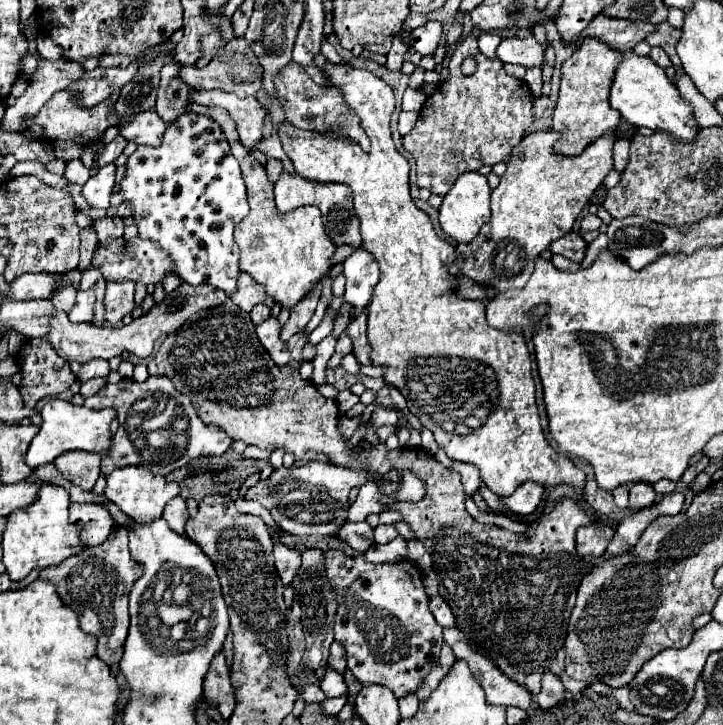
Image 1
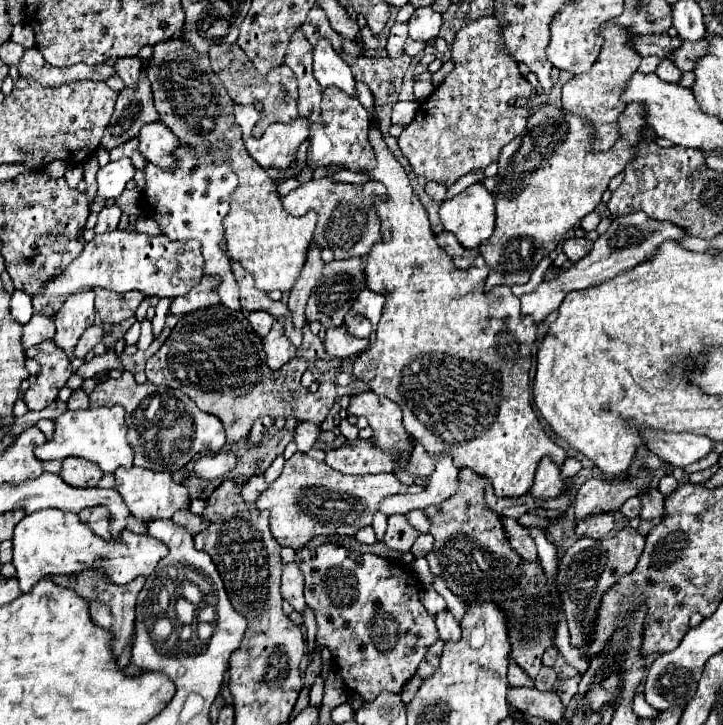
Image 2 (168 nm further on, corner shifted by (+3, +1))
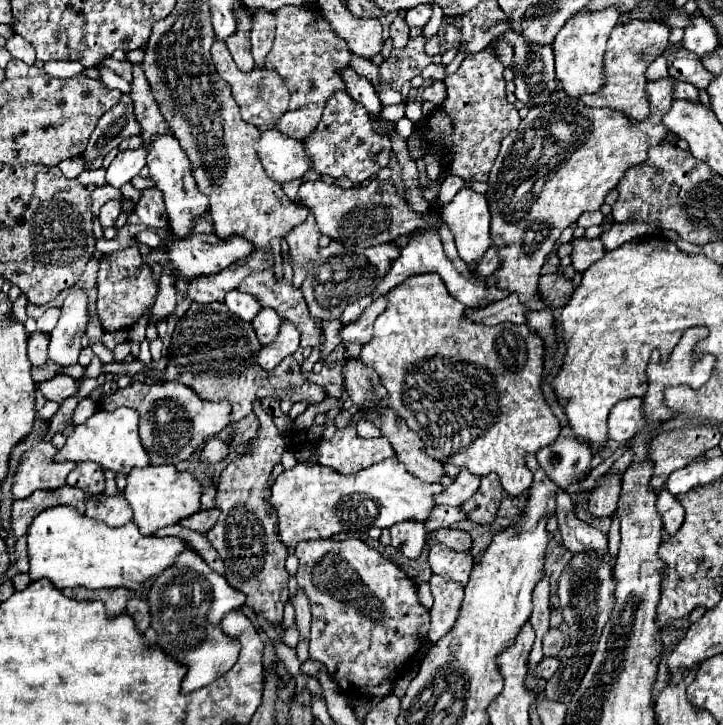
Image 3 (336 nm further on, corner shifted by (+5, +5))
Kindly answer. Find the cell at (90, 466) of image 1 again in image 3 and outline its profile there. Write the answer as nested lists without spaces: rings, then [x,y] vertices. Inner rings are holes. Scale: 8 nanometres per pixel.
[[[91,462],[77,464],[75,470],[69,474],[67,484],[81,488],[85,492],[85,496],[89,498],[89,496],[101,494],[105,490],[105,476],[103,476],[103,470],[99,464],[91,464]]]

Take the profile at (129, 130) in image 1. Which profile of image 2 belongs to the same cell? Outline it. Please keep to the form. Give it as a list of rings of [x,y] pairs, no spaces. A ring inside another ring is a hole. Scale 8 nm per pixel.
[[[161,122],[145,124],[137,138],[139,138],[139,150],[145,156],[145,160],[157,166],[167,166],[171,162],[169,156],[173,148],[177,148],[179,144],[177,136],[173,136],[173,132],[169,132],[169,128],[165,128],[165,124]]]

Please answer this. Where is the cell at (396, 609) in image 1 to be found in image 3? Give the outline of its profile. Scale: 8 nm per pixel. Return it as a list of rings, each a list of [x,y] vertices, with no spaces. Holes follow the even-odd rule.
[[[357,538],[347,540],[309,540],[297,544],[295,556],[299,558],[297,582],[311,602],[313,626],[311,626],[311,660],[319,660],[327,666],[329,676],[341,690],[353,686],[361,694],[385,696],[389,694],[393,680],[407,666],[411,656],[427,642],[429,632],[429,610],[421,606],[417,588],[407,574],[383,558],[375,548],[369,548]]]

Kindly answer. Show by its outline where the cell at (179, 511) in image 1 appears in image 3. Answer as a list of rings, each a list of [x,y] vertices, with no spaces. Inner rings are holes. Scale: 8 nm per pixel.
[[[211,508],[211,510],[201,510],[201,512],[189,516],[187,520],[181,520],[179,524],[185,528],[191,528],[191,530],[197,530],[201,534],[207,534],[217,524],[217,518],[219,518],[219,508]]]

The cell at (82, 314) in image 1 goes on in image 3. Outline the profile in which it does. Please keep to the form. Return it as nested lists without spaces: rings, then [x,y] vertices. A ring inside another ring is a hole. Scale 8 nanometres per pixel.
[[[71,290],[61,306],[61,318],[51,332],[49,358],[57,364],[77,364],[81,352],[81,336],[87,324],[87,296],[83,290]]]

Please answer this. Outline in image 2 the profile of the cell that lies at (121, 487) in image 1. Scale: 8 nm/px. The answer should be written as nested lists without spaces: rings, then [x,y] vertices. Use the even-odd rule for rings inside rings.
[[[117,468],[115,472],[115,490],[123,496],[125,504],[139,520],[157,520],[157,518],[171,518],[173,512],[189,508],[189,492],[185,486],[173,482],[171,474],[145,470],[145,468]]]

